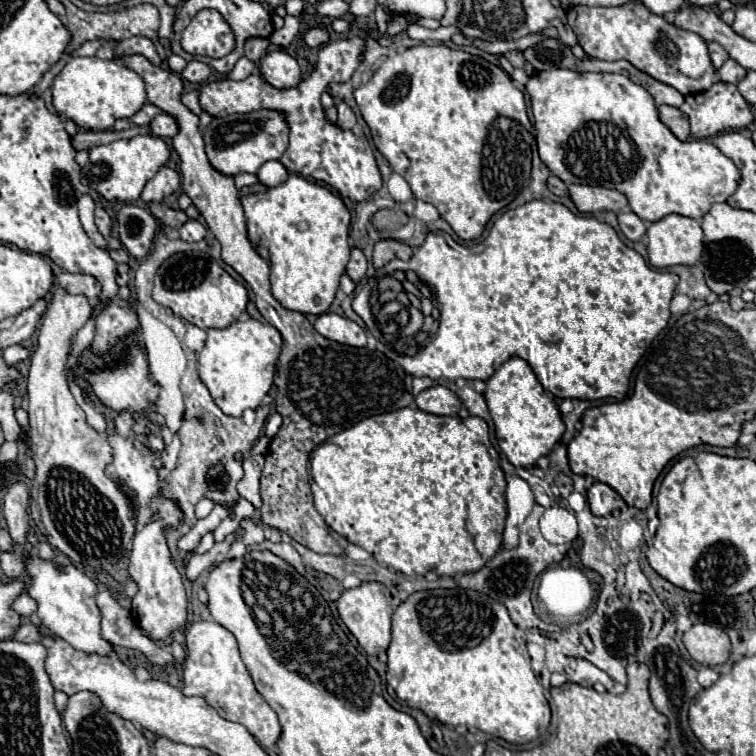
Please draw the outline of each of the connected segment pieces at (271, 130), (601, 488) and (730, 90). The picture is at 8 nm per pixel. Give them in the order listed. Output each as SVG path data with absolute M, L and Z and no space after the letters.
M251 111L251 113L233 113L223 119L213 119L203 131L205 151L211 165L225 175L239 173L257 173L259 167L269 159L279 159L287 149L289 127L281 111Z
M595 481L589 491L587 491L587 501L591 507L591 513L597 517L605 517L621 507L625 507L626 503L605 483Z
M723 81L715 83L707 91L687 95L685 103L679 109L689 117L691 137L695 137L695 139L713 137L713 135L717 135L719 131L725 131L725 129L743 129L753 121L753 113L749 109L749 103L741 97L737 87L731 85L731 83L723 83Z

